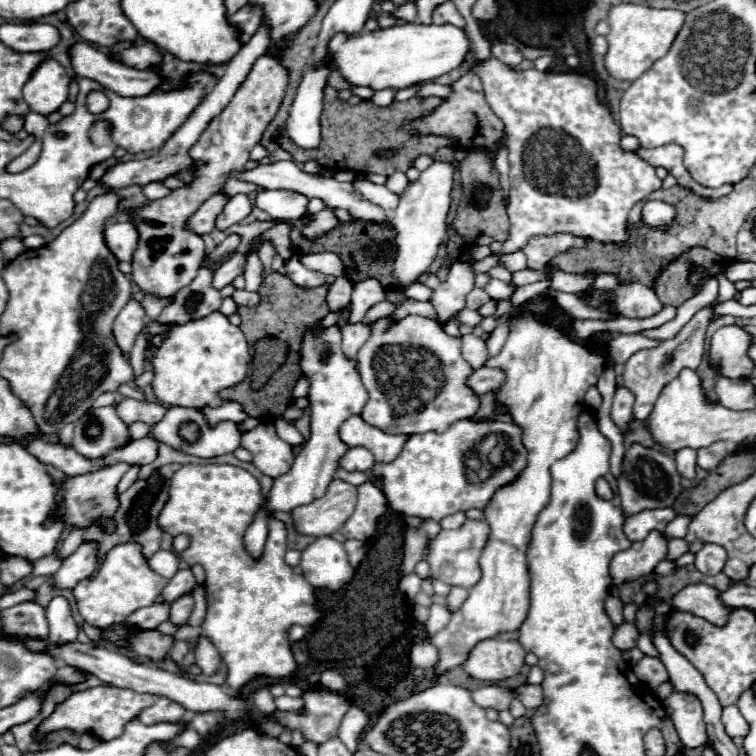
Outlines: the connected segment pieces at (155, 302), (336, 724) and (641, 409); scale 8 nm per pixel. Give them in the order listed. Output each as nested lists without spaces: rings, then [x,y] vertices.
[[[144,296],[144,298],[140,300],[140,306],[144,308],[144,312],[146,312],[146,316],[148,316],[150,320],[156,320],[156,318],[160,316],[162,308],[164,308],[168,302],[172,302],[172,298],[160,300],[160,298],[156,298],[156,296]]]
[[[312,688],[302,694],[304,708],[300,712],[276,710],[272,718],[284,728],[300,730],[304,740],[322,744],[338,734],[342,718],[346,716],[350,702],[336,692],[324,688]]]
[[[710,306],[702,308],[700,312],[694,314],[694,318],[680,330],[680,334],[674,340],[662,340],[656,348],[642,348],[624,362],[622,380],[624,380],[624,388],[628,388],[636,396],[636,402],[634,402],[636,420],[648,418],[648,412],[652,412],[654,402],[658,400],[662,388],[670,380],[674,380],[680,374],[680,370],[684,370],[684,368],[696,370],[698,368],[698,364],[702,362],[702,356],[704,356],[704,332],[710,324],[712,314],[714,312]]]

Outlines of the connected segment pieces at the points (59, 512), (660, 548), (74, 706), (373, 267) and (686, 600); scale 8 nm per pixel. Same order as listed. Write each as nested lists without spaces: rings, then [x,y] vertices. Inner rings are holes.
[[[118,462],[112,466],[104,466],[96,472],[80,474],[80,476],[70,476],[66,480],[54,480],[58,494],[52,504],[52,512],[48,514],[44,526],[54,524],[56,520],[62,520],[64,524],[70,524],[72,528],[90,528],[90,526],[100,526],[106,534],[112,534],[116,530],[116,520],[114,514],[120,506],[118,502],[118,482],[120,478],[130,470],[130,464]]]
[[[650,532],[644,540],[634,542],[628,550],[610,560],[610,578],[614,586],[648,576],[654,566],[666,558],[668,540],[660,532]]]
[[[98,686],[98,688],[84,690],[84,692],[74,692],[66,702],[56,706],[56,710],[50,718],[46,718],[40,724],[38,736],[68,728],[74,732],[90,732],[90,734],[98,736],[100,740],[112,740],[122,734],[126,722],[138,718],[138,714],[144,708],[152,706],[154,700],[156,698],[148,696],[148,694],[140,694],[140,692],[132,692],[132,690],[124,690],[124,688],[110,688],[110,686]]]
[[[356,222],[356,224],[340,224],[340,228],[336,228],[336,232],[332,232],[332,236],[324,236],[324,240],[316,240],[316,244],[308,244],[308,240],[302,240],[300,248],[326,248],[336,252],[344,266],[346,266],[346,278],[356,284],[362,282],[366,278],[378,278],[380,284],[384,288],[396,288],[396,278],[392,276],[392,256],[396,256],[396,252],[392,252],[392,228],[390,226],[382,226],[382,224],[364,224],[364,222]]]
[[[706,584],[686,586],[672,596],[670,608],[680,610],[680,612],[690,612],[712,624],[724,624],[732,608],[724,608],[724,604],[716,600],[716,592],[718,592],[716,588],[710,588]]]

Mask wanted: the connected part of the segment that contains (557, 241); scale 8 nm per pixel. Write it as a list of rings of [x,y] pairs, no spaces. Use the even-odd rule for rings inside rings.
[[[568,234],[532,236],[522,252],[528,258],[528,268],[530,270],[546,270],[546,264],[548,264],[548,260],[552,260],[552,256],[556,256],[560,252],[566,252],[568,248],[580,248],[584,244],[586,244],[584,238],[568,236]]]

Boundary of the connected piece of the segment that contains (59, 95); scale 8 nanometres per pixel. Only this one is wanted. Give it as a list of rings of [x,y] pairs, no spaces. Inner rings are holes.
[[[44,58],[40,66],[30,74],[28,82],[22,88],[22,96],[30,110],[48,116],[58,110],[62,102],[68,100],[68,84],[70,76],[64,66],[60,66],[54,58]]]

